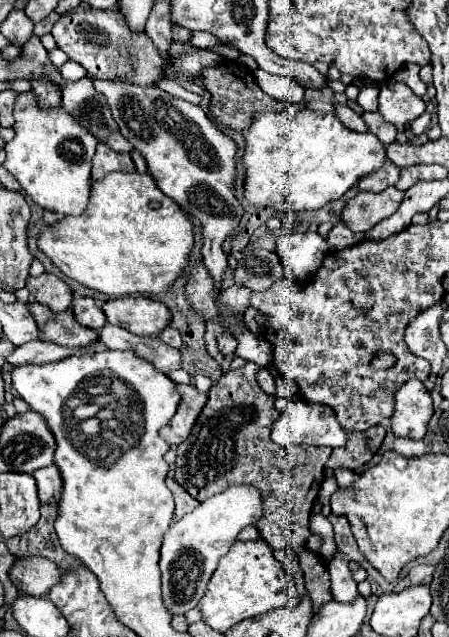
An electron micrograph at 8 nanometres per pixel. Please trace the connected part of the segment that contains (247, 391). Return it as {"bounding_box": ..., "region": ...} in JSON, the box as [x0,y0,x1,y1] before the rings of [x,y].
{"bounding_box":[174,361,332,613],"region":[[[248,361],[242,369],[228,371],[212,385],[208,393],[208,403],[198,415],[188,435],[188,441],[178,445],[174,481],[180,483],[198,501],[204,501],[208,493],[220,493],[224,491],[226,485],[234,485],[234,483],[250,483],[258,487],[264,497],[264,519],[258,521],[256,527],[272,549],[294,549],[298,553],[304,579],[306,579],[306,591],[310,593],[314,601],[314,613],[316,613],[324,603],[332,599],[332,593],[330,593],[330,579],[328,579],[328,569],[324,567],[324,561],[320,559],[320,555],[306,549],[306,541],[310,537],[308,519],[310,519],[312,505],[318,497],[320,485],[324,481],[324,465],[332,449],[330,447],[294,447],[290,451],[286,447],[280,447],[278,443],[272,443],[270,439],[272,423],[280,417],[280,413],[274,407],[274,395],[264,393],[256,381],[258,369],[260,367],[256,363]]]}

